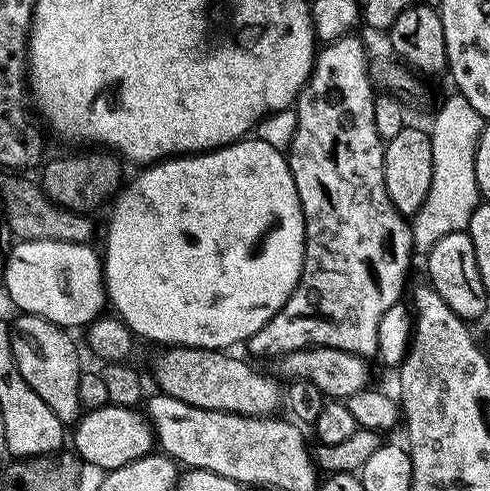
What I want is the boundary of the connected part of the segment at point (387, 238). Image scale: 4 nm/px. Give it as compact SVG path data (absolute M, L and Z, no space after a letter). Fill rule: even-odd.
M357 34L341 36L337 40L330 40L318 51L313 61L313 72L309 80L302 86L301 93L297 96L295 107L297 109L297 129L295 138L291 138L291 146L287 149L289 169L295 178L295 190L299 194L299 202L305 219L305 257L301 267L301 277L295 286L295 290L287 298L285 305L272 316L262 328L255 330L255 334L247 341L248 355L274 356L280 358L286 352L294 352L300 348L334 348L335 350L347 350L356 356L373 358L377 356L379 346L379 322L383 314L391 310L391 306L402 303L405 292L405 279L409 276L409 263L415 257L413 246L413 229L410 221L395 210L391 198L387 194L387 186L383 178L383 158L385 157L385 144L379 138L375 130L375 102L373 97L373 80L369 77L369 56L365 53L365 44L357 37Z

